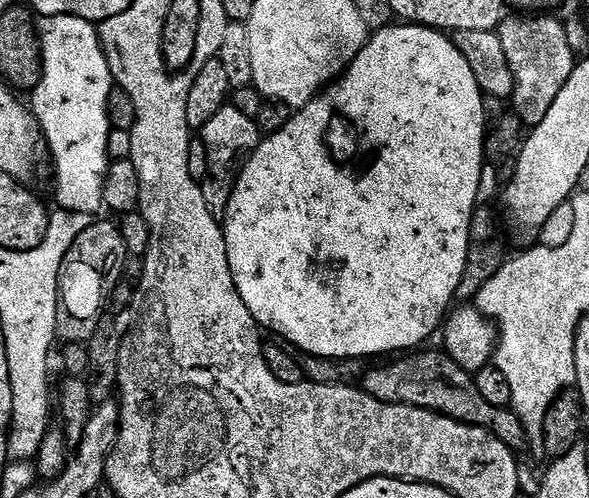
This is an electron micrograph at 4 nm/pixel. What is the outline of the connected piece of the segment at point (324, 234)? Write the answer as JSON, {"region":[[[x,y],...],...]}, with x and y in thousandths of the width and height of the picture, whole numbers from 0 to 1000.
{"region":[[[660,48],[626,74],[615,104],[608,104],[604,118],[569,165],[538,189],[513,221],[501,223],[496,239],[475,263],[453,271],[443,283],[421,315],[421,327],[407,341],[390,410],[377,432],[384,506],[397,570],[411,602],[418,602],[418,618],[424,618],[443,657],[463,655],[472,669],[482,671],[486,685],[516,703],[509,707],[545,723],[598,723],[591,719],[632,719],[637,711],[666,715],[674,707],[693,707],[711,697],[706,693],[723,685],[740,661],[740,669],[749,661],[791,538],[801,424],[812,414],[812,369],[825,331],[820,193],[791,112],[778,104],[756,62],[711,48]]]}

